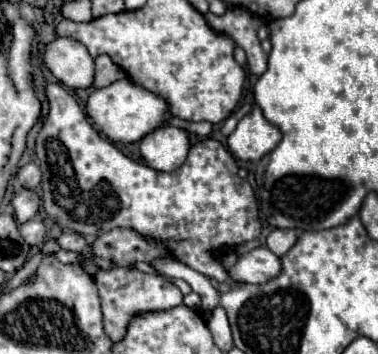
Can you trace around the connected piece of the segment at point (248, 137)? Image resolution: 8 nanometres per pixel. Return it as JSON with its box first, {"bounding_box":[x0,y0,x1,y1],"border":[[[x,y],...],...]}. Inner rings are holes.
{"bounding_box":[228,105,280,161],"border":[[[254,105],[250,113],[238,121],[236,131],[228,137],[228,147],[232,155],[242,161],[260,161],[280,143],[280,139],[280,129],[268,123],[262,109]]]}

